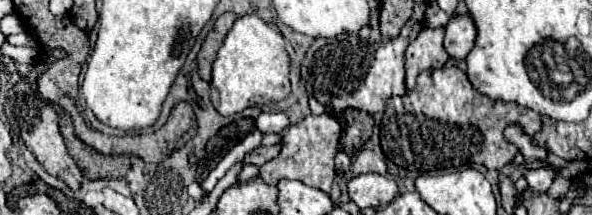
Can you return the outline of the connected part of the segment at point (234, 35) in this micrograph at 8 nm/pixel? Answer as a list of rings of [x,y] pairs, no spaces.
[[[241,16],[233,28],[229,30],[223,46],[219,48],[219,54],[212,65],[212,79],[210,81],[211,101],[221,116],[233,116],[237,112],[243,112],[249,106],[265,106],[271,102],[279,102],[289,96],[291,84],[289,84],[289,54],[285,50],[285,40],[279,30],[273,30],[267,26],[259,16]]]

